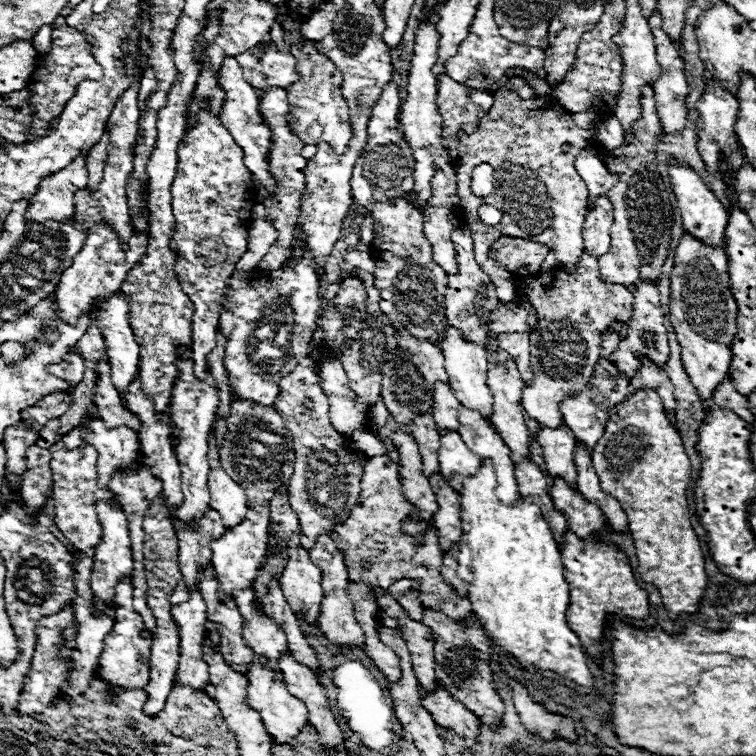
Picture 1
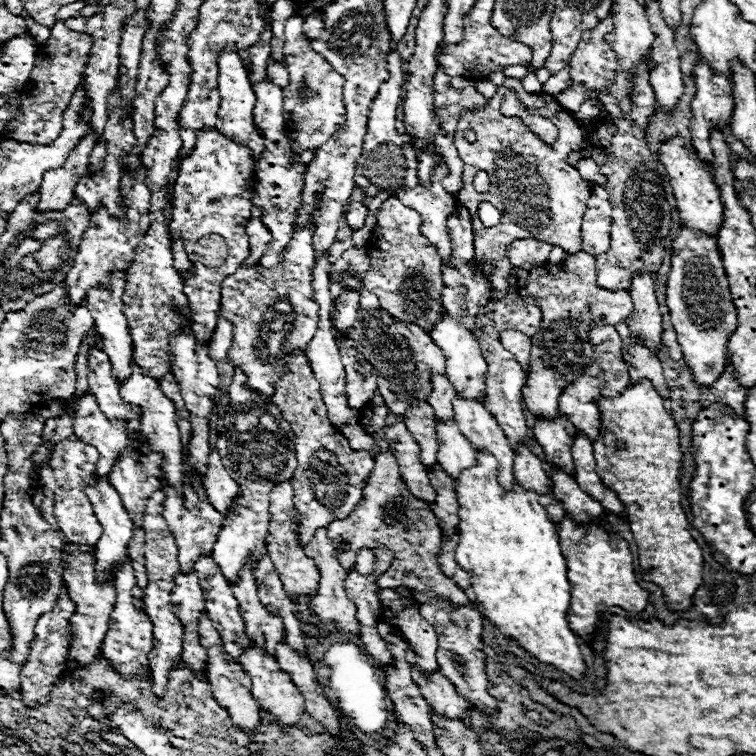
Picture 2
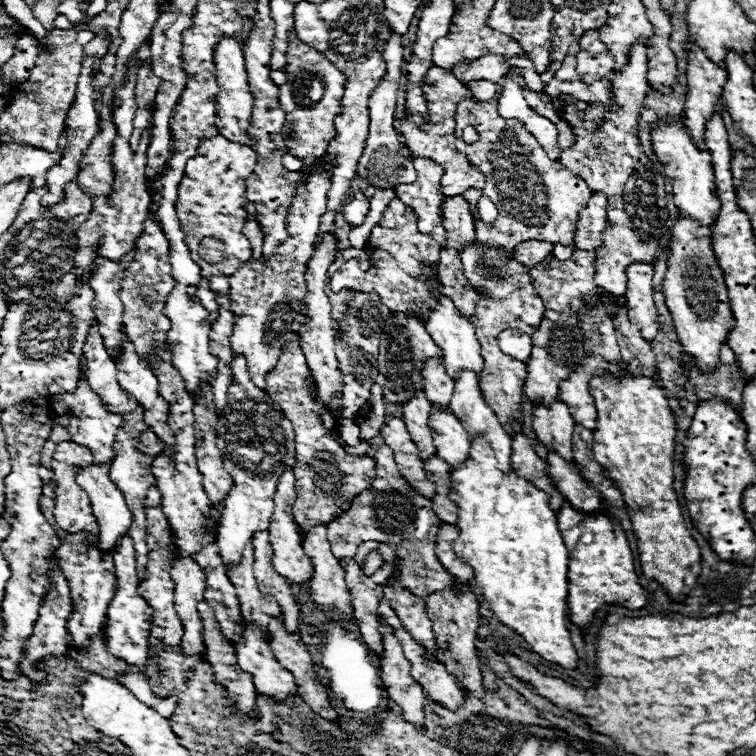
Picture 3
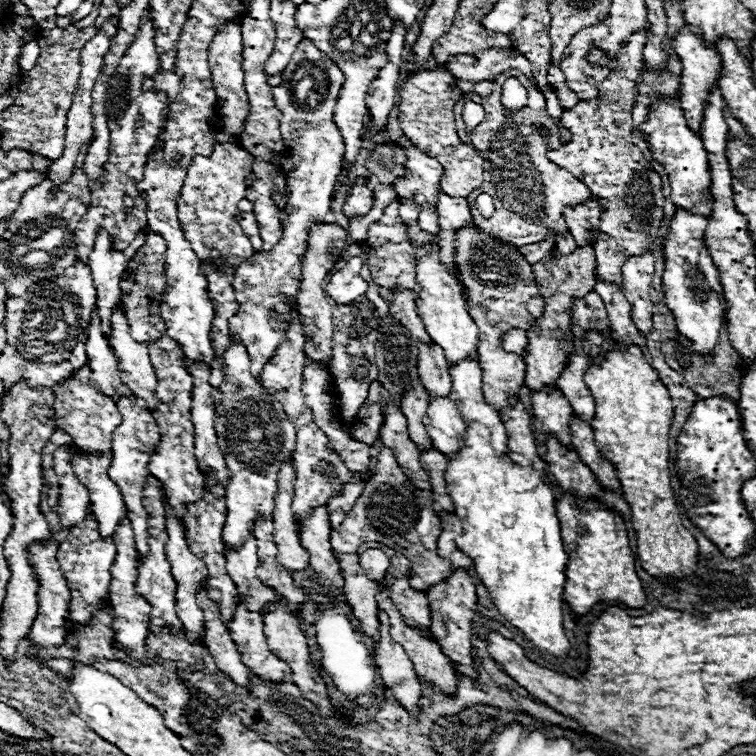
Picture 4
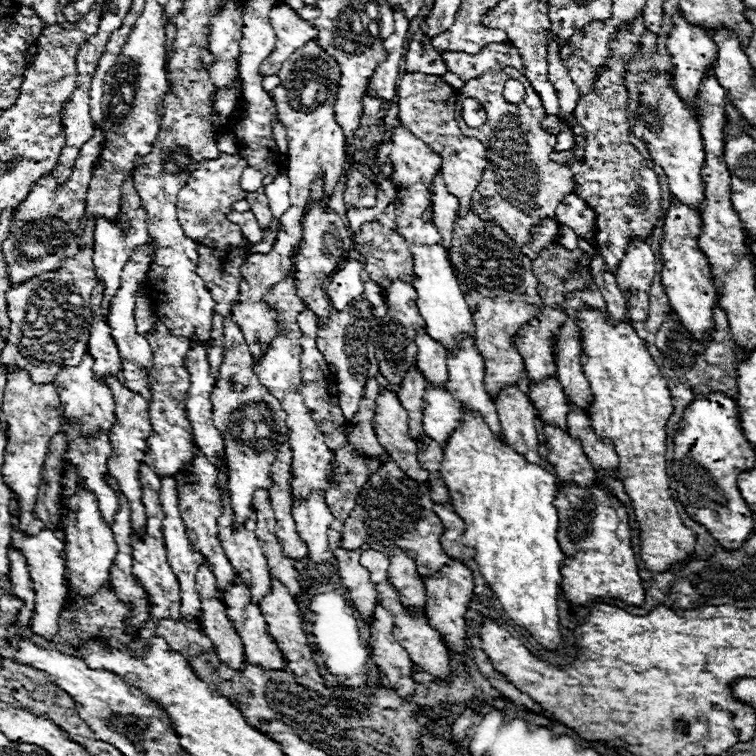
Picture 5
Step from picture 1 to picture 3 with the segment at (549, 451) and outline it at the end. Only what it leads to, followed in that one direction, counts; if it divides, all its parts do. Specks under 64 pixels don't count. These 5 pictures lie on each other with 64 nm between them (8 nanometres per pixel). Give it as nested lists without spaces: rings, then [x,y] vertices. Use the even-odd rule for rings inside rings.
[[[554,400],[550,406],[534,404],[532,428],[538,440],[548,448],[556,450],[564,460],[572,460],[572,432],[574,418],[562,400]]]

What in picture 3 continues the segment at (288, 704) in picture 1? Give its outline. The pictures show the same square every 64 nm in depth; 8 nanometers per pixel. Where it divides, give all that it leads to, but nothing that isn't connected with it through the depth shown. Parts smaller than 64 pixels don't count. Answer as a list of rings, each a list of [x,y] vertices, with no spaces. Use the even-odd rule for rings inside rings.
[[[252,626],[252,628],[246,628],[242,630],[242,638],[234,644],[236,648],[236,656],[238,656],[238,664],[250,672],[254,676],[254,686],[260,694],[266,694],[266,696],[276,696],[276,698],[286,698],[290,692],[296,692],[296,684],[294,684],[294,676],[292,672],[288,672],[272,654],[266,638],[264,638],[264,632],[260,626]]]

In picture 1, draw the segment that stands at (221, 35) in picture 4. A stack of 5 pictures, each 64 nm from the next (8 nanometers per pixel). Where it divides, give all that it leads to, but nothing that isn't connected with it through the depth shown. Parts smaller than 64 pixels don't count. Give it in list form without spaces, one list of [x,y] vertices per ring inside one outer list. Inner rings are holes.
[[[226,56],[222,60],[222,68],[218,72],[218,84],[224,90],[224,104],[220,110],[220,124],[224,128],[228,128],[228,132],[232,134],[232,138],[236,140],[236,144],[240,148],[244,148],[244,164],[248,166],[248,170],[252,172],[252,178],[256,184],[260,184],[260,188],[264,188],[266,192],[272,188],[278,188],[278,184],[272,180],[272,176],[268,174],[268,152],[270,152],[270,130],[266,124],[262,124],[262,116],[258,112],[258,94],[256,90],[244,80],[242,68],[236,62],[234,56]]]

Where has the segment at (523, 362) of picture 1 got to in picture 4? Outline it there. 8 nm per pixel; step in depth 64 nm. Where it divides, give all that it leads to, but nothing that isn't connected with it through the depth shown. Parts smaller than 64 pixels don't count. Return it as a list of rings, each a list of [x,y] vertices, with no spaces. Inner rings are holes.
[[[512,330],[512,332],[504,334],[504,338],[502,338],[504,350],[514,352],[514,354],[520,354],[520,356],[524,356],[524,352],[526,352],[526,342],[528,340],[526,340],[524,330]]]

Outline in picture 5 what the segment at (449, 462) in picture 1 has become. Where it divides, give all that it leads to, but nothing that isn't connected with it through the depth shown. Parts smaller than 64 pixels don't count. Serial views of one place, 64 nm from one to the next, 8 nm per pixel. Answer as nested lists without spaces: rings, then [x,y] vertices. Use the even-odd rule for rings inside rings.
[[[428,382],[424,392],[424,432],[444,446],[460,416],[460,402],[446,388]]]

